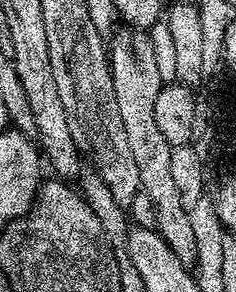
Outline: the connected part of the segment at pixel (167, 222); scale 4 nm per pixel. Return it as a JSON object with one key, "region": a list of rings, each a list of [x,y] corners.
{"region":[[[118,29],[112,35],[109,55],[115,100],[119,100],[119,116],[123,116],[123,128],[127,132],[131,153],[135,155],[135,164],[139,167],[144,197],[149,197],[153,212],[157,216],[155,230],[161,234],[171,251],[179,256],[182,264],[192,267],[197,261],[195,235],[191,228],[191,216],[183,204],[183,199],[179,197],[179,188],[175,184],[174,174],[171,173],[171,152],[174,146],[167,144],[163,132],[159,132],[158,122],[155,121],[155,100],[159,97],[163,83],[150,35],[143,30]]]}

